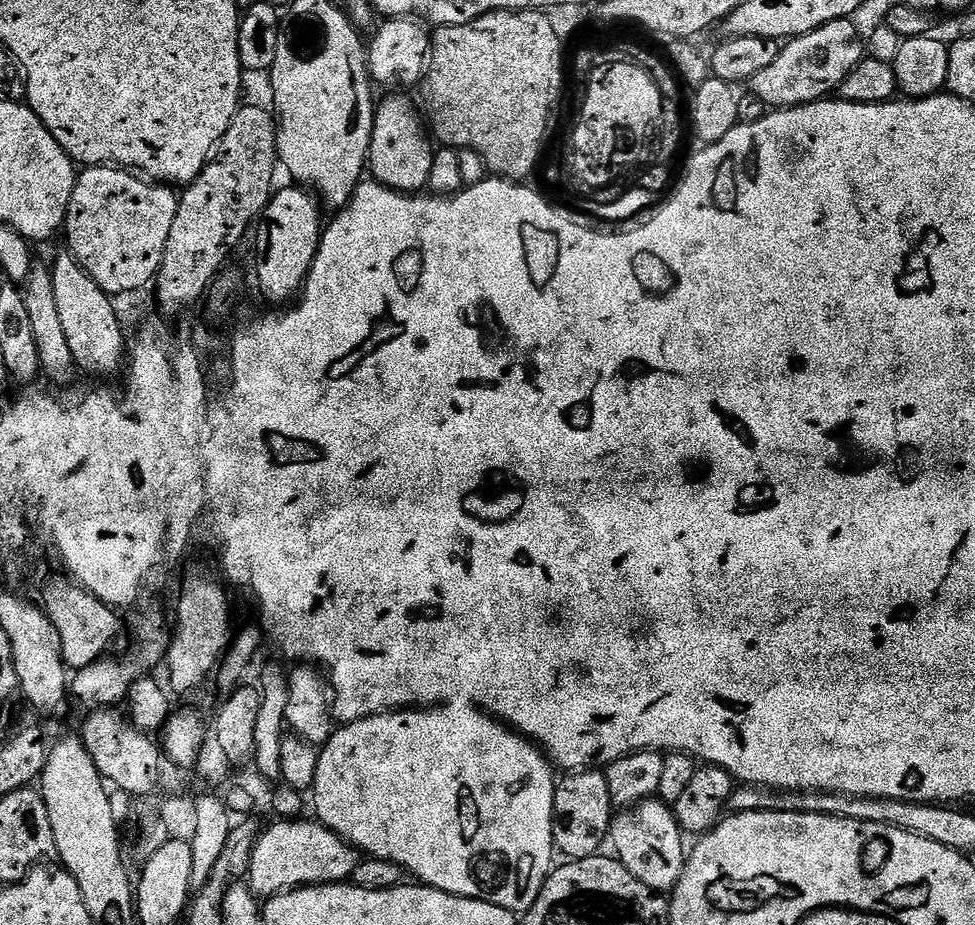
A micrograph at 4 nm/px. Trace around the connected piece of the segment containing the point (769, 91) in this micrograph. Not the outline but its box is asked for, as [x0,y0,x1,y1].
[750,19,866,109]

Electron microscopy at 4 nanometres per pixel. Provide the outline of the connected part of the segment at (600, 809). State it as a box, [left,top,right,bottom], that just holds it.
[552,770,614,860]

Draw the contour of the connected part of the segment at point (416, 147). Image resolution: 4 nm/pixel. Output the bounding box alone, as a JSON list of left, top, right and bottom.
[369,94,436,194]

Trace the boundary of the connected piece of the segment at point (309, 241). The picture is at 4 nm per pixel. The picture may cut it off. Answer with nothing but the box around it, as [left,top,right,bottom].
[254,186,322,306]

